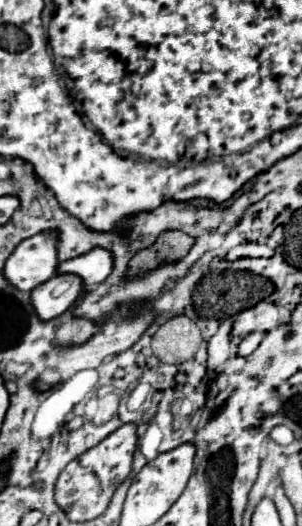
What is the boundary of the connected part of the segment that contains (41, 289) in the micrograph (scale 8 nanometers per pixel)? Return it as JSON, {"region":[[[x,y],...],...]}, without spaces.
{"region":[[[55,274],[31,292],[31,302],[41,320],[51,320],[69,310],[83,292],[83,282],[77,274]]]}

